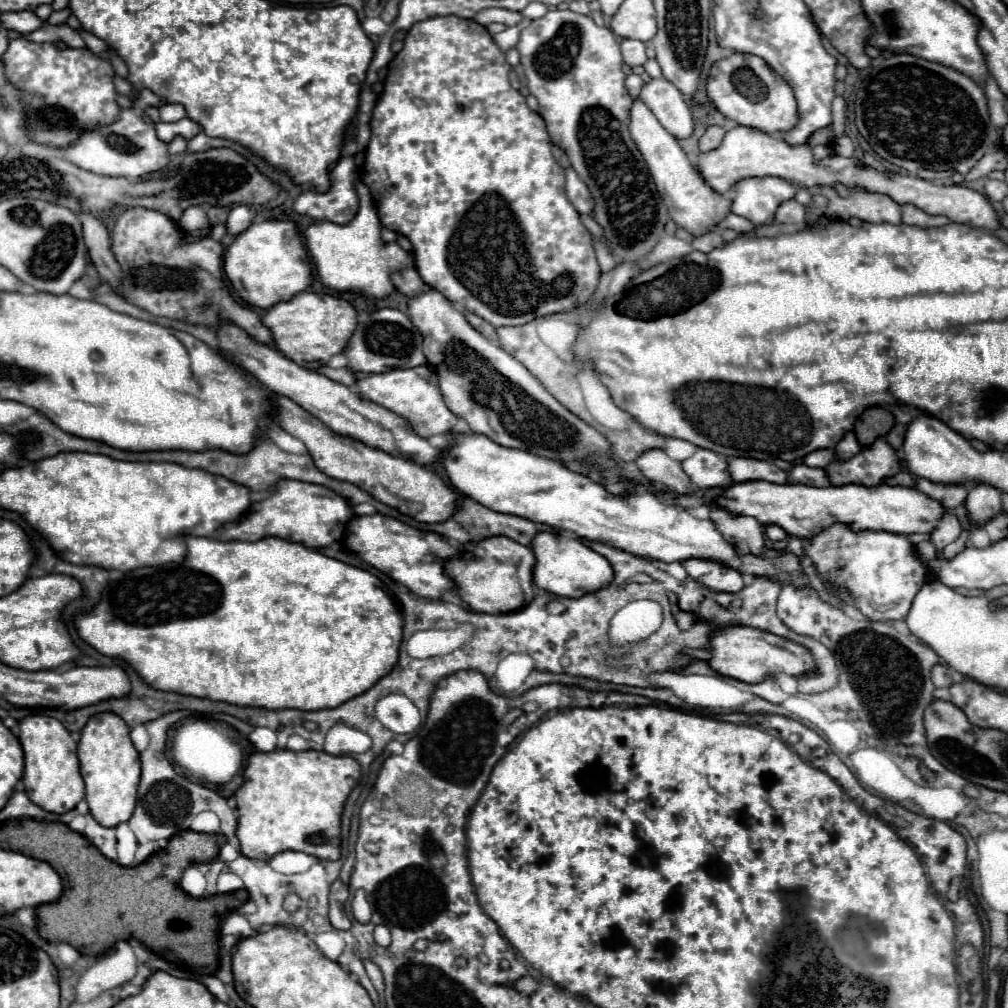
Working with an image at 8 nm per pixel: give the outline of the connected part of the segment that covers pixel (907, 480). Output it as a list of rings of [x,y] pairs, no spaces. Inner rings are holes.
[[[897,472],[895,476],[889,476],[883,482],[889,484],[889,486],[915,486],[913,476],[909,472]]]

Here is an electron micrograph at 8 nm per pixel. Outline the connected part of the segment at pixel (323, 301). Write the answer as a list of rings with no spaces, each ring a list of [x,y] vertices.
[[[301,292],[289,302],[279,302],[267,310],[263,316],[263,324],[271,328],[273,340],[277,348],[297,364],[319,362],[327,364],[333,354],[339,354],[349,344],[353,330],[357,328],[357,312],[351,302],[331,296],[331,294],[315,294]]]

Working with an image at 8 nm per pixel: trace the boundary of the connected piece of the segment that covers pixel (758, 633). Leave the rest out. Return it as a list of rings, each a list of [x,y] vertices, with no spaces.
[[[727,626],[711,636],[709,666],[723,676],[749,684],[759,684],[777,672],[795,678],[811,674],[815,670],[815,658],[805,646],[797,642],[789,642],[787,638],[781,638],[777,634],[757,628],[747,628],[747,626]]]

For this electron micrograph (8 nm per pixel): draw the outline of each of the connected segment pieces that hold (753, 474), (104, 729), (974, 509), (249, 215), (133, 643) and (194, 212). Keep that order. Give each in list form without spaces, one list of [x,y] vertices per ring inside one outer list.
[[[733,458],[729,460],[729,474],[735,482],[753,482],[753,480],[765,480],[773,484],[789,484],[787,472],[777,468],[771,462],[753,460],[753,458]]]
[[[111,712],[93,716],[81,730],[77,754],[81,762],[81,776],[87,786],[85,800],[89,802],[93,818],[101,826],[117,826],[121,822],[127,822],[137,802],[137,786],[141,776],[139,752],[129,738],[129,726]]]
[[[973,484],[969,486],[965,508],[971,526],[981,528],[985,522],[1001,514],[1001,492],[989,484]]]
[[[245,204],[235,206],[227,218],[227,232],[235,234],[235,236],[245,232],[249,228],[249,224],[253,224],[253,218],[255,218],[255,212],[249,206],[245,206]]]
[[[189,536],[187,538],[187,558],[183,564],[165,564],[159,568],[139,568],[133,572],[127,572],[123,580],[113,582],[105,588],[101,602],[87,614],[79,614],[75,618],[75,628],[79,636],[97,648],[101,654],[111,658],[123,658],[127,660],[141,678],[165,692],[176,692],[186,696],[197,698],[209,698],[209,700],[221,700],[237,706],[257,706],[257,708],[269,708],[269,710],[281,710],[281,708],[297,708],[297,710],[323,710],[323,708],[335,708],[341,702],[347,702],[349,698],[355,698],[357,694],[363,694],[373,686],[377,680],[381,680],[399,658],[399,646],[403,638],[403,616],[395,602],[395,598],[385,592],[381,586],[383,582],[357,566],[349,566],[341,560],[329,558],[309,546],[285,542],[281,538],[263,538],[259,542],[219,542],[213,538],[199,538]]]
[[[189,206],[189,210],[185,210],[185,214],[179,220],[179,226],[187,232],[193,232],[201,228],[211,228],[211,222],[203,206]]]

